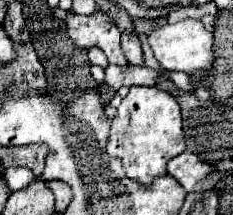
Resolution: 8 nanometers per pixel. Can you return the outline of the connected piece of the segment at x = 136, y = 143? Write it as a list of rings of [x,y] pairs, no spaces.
[[[131,87],[129,95],[121,101],[119,109],[117,109],[117,115],[113,119],[113,125],[111,125],[111,135],[109,135],[109,143],[107,143],[107,153],[111,157],[117,157],[121,159],[123,163],[123,169],[125,169],[125,175],[129,179],[135,179],[143,185],[149,185],[155,177],[159,175],[165,175],[165,167],[167,167],[167,161],[173,159],[175,155],[183,153],[185,151],[185,137],[183,137],[183,127],[181,127],[181,109],[179,109],[179,103],[177,99],[159,89],[159,87]]]

